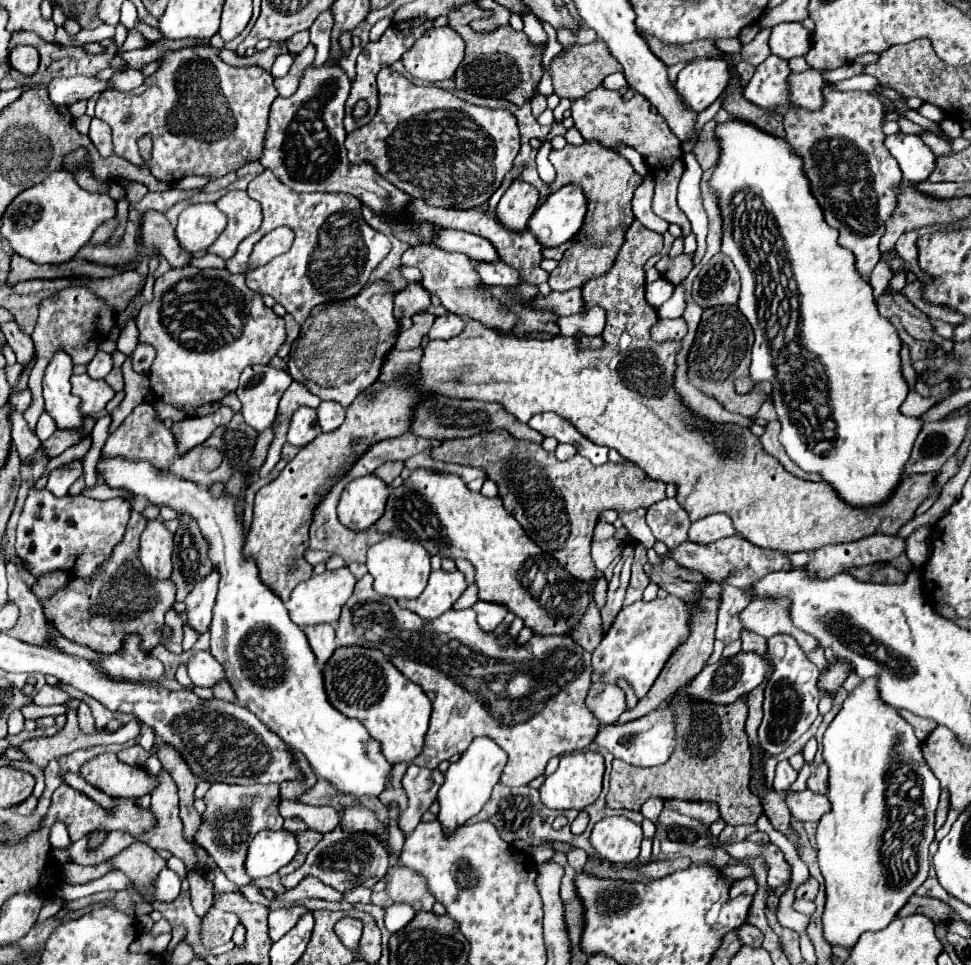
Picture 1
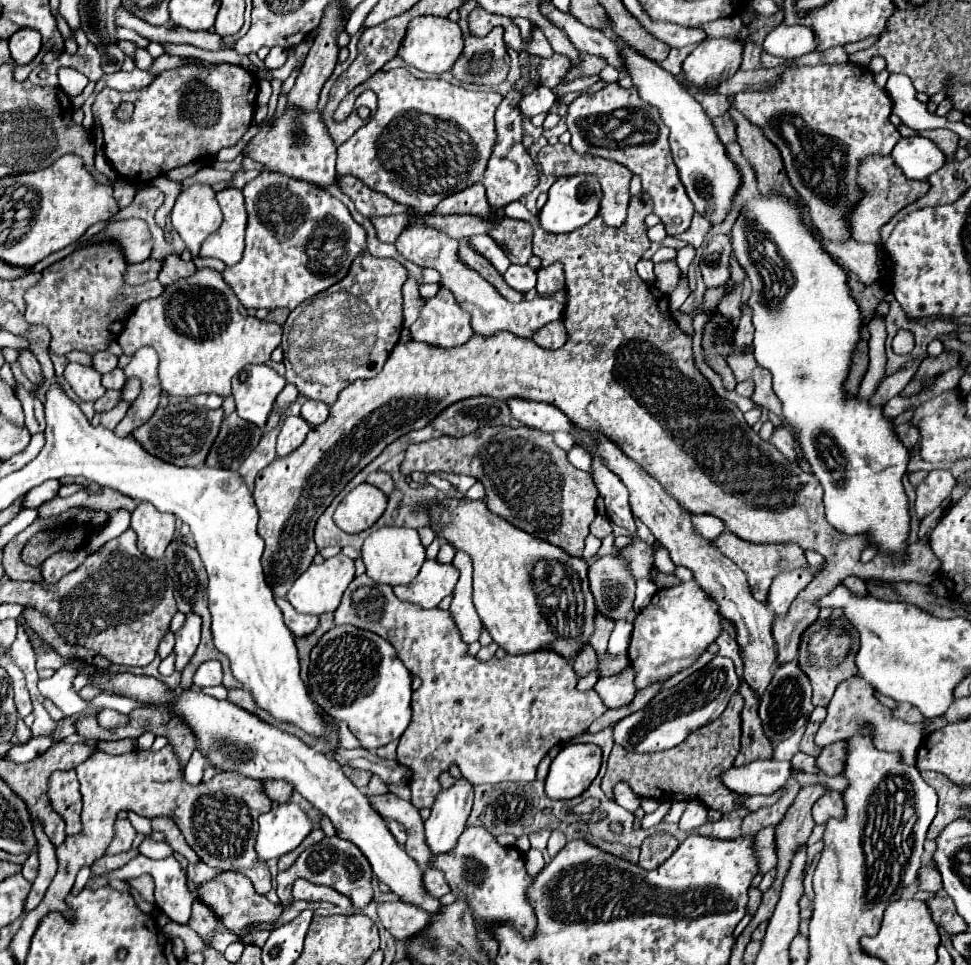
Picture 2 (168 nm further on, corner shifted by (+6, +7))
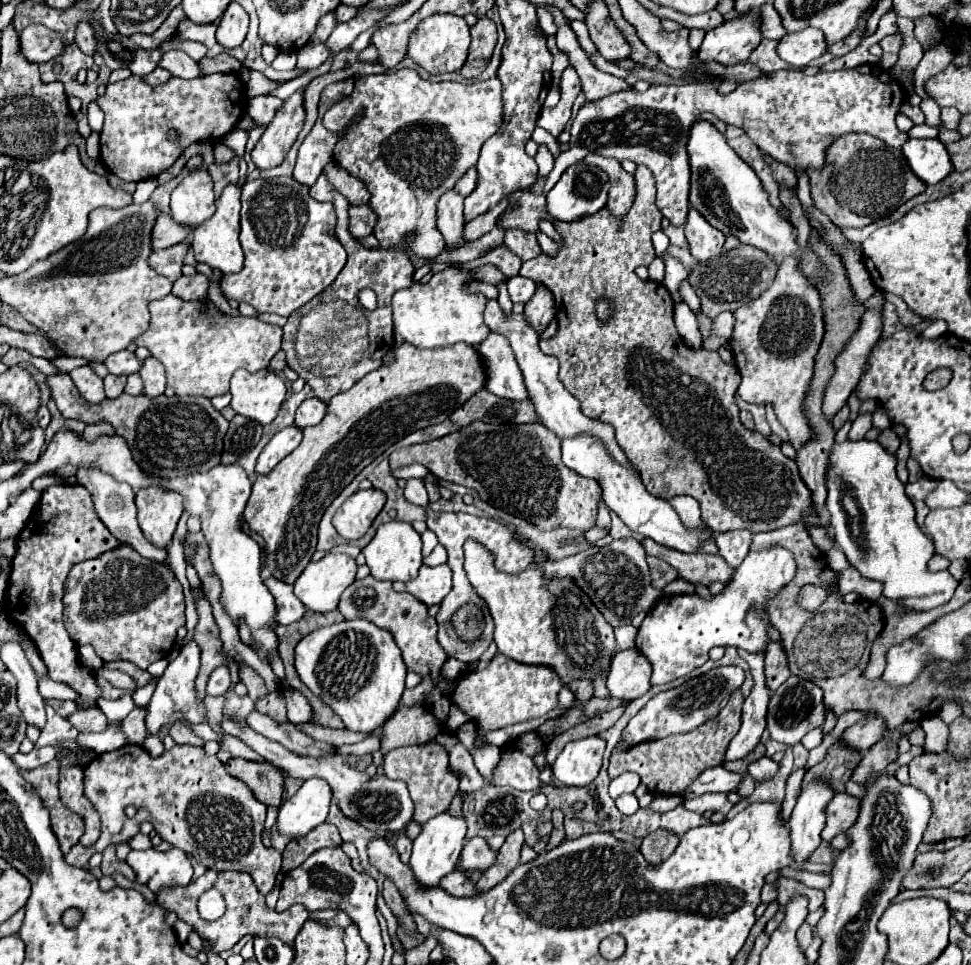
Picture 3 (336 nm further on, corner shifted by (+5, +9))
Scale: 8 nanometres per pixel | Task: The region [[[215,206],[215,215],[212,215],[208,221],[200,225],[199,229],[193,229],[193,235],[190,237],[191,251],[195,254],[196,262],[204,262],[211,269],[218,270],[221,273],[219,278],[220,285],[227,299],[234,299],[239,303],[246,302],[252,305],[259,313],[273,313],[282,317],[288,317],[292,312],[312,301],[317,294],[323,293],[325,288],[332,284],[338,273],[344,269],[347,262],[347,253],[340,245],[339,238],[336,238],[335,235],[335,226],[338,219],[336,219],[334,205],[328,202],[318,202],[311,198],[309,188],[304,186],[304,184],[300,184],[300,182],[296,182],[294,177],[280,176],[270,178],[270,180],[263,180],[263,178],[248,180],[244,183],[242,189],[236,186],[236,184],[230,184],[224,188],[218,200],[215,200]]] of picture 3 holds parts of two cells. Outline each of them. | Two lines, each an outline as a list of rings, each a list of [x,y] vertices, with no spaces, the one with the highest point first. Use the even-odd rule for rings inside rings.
[[[280,176],[266,180],[248,180],[241,189],[239,240],[243,248],[244,268],[241,272],[221,275],[221,289],[227,299],[246,302],[259,313],[273,313],[288,317],[305,306],[317,294],[330,286],[347,262],[346,250],[335,235],[338,219],[334,205],[311,198],[309,188],[296,182],[294,177]]]
[[[236,184],[226,186],[222,195],[215,200],[215,215],[200,225],[199,229],[193,229],[193,235],[190,237],[191,251],[195,254],[196,262],[204,262],[211,269],[218,270],[221,275],[235,274],[244,268],[243,248],[239,240],[241,232],[240,196],[241,189]]]

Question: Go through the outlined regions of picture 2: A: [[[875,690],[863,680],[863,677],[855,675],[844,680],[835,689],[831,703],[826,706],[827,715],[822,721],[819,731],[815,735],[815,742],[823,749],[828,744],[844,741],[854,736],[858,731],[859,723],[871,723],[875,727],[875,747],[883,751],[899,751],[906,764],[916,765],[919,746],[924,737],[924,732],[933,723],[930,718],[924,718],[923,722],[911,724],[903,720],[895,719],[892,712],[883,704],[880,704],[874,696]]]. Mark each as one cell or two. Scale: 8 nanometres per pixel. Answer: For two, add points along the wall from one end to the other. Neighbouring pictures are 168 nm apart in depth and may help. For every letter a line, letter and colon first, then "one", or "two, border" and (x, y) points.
A: one

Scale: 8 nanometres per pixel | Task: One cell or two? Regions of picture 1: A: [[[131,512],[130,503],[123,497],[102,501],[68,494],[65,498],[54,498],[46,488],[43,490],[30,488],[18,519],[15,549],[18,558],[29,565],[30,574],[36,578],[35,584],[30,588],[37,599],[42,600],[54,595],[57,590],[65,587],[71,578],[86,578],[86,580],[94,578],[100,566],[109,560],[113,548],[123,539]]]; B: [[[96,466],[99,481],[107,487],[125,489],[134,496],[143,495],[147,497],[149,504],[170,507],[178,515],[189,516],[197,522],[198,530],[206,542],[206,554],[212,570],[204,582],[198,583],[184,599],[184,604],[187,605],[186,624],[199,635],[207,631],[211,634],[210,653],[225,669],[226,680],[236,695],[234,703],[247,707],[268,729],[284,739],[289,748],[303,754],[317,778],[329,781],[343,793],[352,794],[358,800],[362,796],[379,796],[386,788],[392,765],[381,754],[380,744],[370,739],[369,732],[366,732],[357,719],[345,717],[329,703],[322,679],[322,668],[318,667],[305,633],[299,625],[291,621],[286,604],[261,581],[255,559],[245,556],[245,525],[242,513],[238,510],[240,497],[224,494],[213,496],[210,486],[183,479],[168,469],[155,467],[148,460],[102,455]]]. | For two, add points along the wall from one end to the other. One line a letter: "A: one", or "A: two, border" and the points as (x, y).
A: two, border (35, 577), (49, 570), (56, 569), (64, 570), (72, 577)
B: two, border (212, 570), (214, 569), (217, 574), (217, 591), (213, 600), (209, 630)

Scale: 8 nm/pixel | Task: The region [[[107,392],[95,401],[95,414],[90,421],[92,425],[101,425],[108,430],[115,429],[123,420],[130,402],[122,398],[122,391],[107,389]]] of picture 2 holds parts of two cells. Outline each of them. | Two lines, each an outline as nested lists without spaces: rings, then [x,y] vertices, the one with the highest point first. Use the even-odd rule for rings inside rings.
[[[107,389],[107,392],[95,401],[94,410],[96,413],[103,413],[105,411],[112,410],[117,404],[120,397],[122,397],[122,391]]]
[[[120,397],[118,404],[112,408],[112,410],[105,411],[103,413],[95,413],[90,422],[92,425],[101,425],[108,428],[108,430],[113,431],[113,429],[117,427],[117,424],[123,420],[123,417],[129,407],[130,402],[127,402],[127,400]]]

